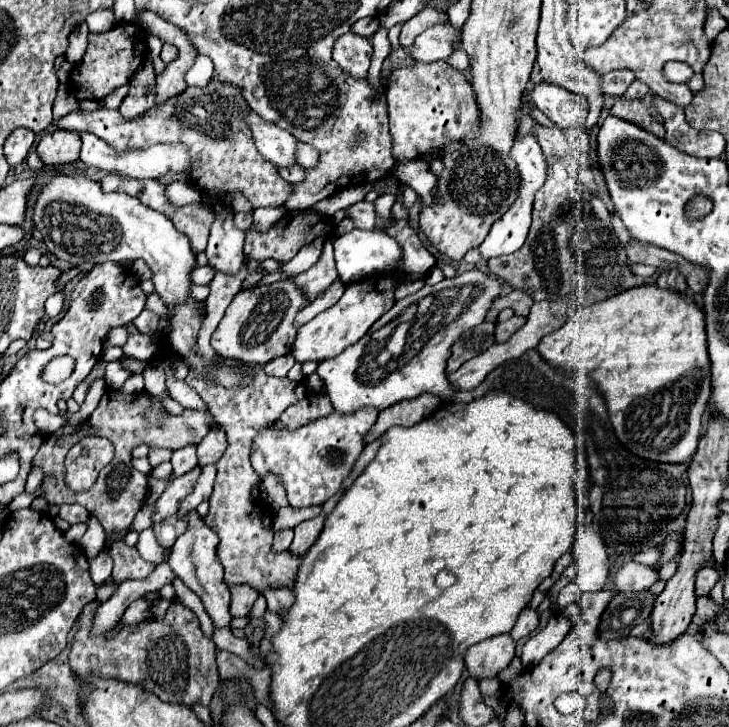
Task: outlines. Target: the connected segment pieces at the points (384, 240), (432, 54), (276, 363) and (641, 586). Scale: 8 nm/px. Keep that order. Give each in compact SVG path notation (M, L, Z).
M350 231L334 241L334 257L338 265L338 277L342 283L356 283L372 275L392 275L402 259L402 247L394 237L384 231Z
M442 23L438 27L430 27L430 31L424 31L418 35L416 43L410 47L408 57L412 61L420 63L434 63L444 61L452 53L452 45L458 41L456 31L450 23Z
M286 355L286 357L272 359L270 363L266 363L266 365L264 365L264 371L266 371L268 375L286 377L286 375L288 375L288 371L292 369L292 365L294 365L294 363L296 363L296 361L294 361L294 357L292 357L292 355Z
M624 563L614 575L614 589L618 593L638 593L652 587L658 579L658 573L640 563Z

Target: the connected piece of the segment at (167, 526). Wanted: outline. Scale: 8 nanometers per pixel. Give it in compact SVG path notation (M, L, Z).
M176 515L162 521L162 523L156 523L154 525L154 535L156 535L156 541L162 545L162 547L170 547L176 537L180 535L180 527L186 525L186 519L178 519Z

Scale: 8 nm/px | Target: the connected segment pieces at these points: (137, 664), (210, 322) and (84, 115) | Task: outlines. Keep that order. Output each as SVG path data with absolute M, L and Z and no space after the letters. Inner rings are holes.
M90 601L78 617L78 631L74 633L74 643L70 647L70 667L78 675L102 675L116 677L122 681L138 683L146 691L156 693L162 701L182 703L182 705L208 705L216 687L218 687L218 667L214 659L214 643L208 639L202 629L198 617L184 607L182 603L172 603L164 615L164 619L144 619L136 625L122 625L120 631L106 639L102 635L90 635L94 615L98 609L98 601ZM198 661L202 665L214 665L214 673L198 673Z
M246 263L242 265L242 269L236 275L226 275L222 271L216 271L210 287L210 295L206 299L206 309L210 311L206 315L206 321L202 323L200 331L198 331L198 339L196 339L196 347L198 347L198 355L204 357L208 363L214 357L214 351L210 349L210 335L214 333L214 329L218 327L220 319L224 317L226 307L230 305L230 301L234 299L234 295L242 289L242 281L246 277Z
M210 81L210 87L198 91L188 87L182 95L168 99L162 107L152 107L146 119L134 119L134 123L126 123L118 111L100 109L100 111L74 111L60 119L58 127L66 131L90 131L96 137L104 139L116 151L130 151L130 149L146 149L154 143L186 143L192 155L192 171L190 175L180 177L162 177L160 183L174 183L186 181L198 191L212 191L216 189L216 197L230 205L232 191L242 191L244 197L252 203L252 207L282 207L290 183L286 183L280 175L276 165L268 159L258 155L250 139L250 129L242 123L242 107L248 107L242 95L236 91L238 87L226 87L226 83Z

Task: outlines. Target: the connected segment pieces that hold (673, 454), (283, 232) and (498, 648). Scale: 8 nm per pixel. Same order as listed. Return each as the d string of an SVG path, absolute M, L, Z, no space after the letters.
M642 285L630 291L624 291L624 295L616 295L610 297L606 301L598 301L590 307L582 307L576 309L564 327L560 327L558 331L542 337L542 341L538 343L538 353L542 355L542 359L554 367L554 369L564 369L564 371L572 371L572 373L582 373L588 375L594 385L598 387L600 395L604 397L606 409L608 409L608 419L614 427L614 433L620 441L622 447L626 447L632 455L646 459L646 461L656 461L656 463L690 463L692 455L696 453L696 445L700 439L700 429L702 429L702 415L706 411L706 399L710 399L710 359L706 355L706 323L704 323L704 315L702 309L694 303L688 303L688 299L684 295L678 295L676 291L662 291L656 285Z
M304 209L304 211L288 211L276 225L272 225L268 231L258 231L256 227L250 227L246 231L246 245L244 245L244 255L248 259L254 261L264 261L264 259L274 259L278 263L286 263L290 261L304 245L310 245L314 239L318 237L326 237L332 239L336 237L336 229L338 223L334 223L332 217L316 213L312 209Z
M510 635L490 637L482 643L476 643L466 653L466 669L472 679L482 681L488 677L496 677L504 671L516 655L516 643Z

